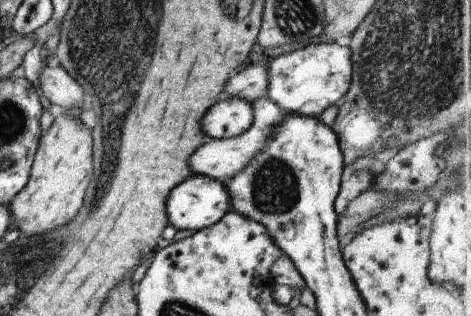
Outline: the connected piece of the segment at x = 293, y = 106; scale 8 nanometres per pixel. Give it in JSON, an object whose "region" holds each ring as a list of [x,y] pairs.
{"region":[[[311,43],[270,59],[266,95],[284,113],[315,116],[330,105],[340,104],[352,84],[352,51],[349,46],[333,43]]]}

